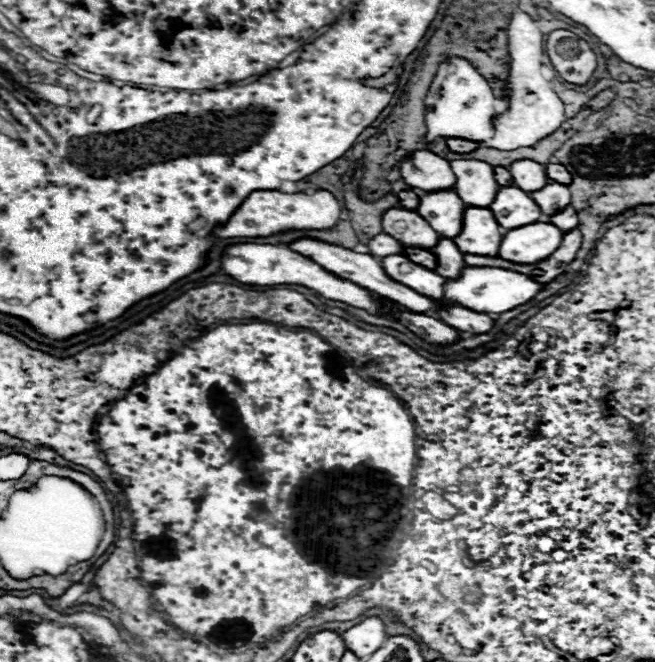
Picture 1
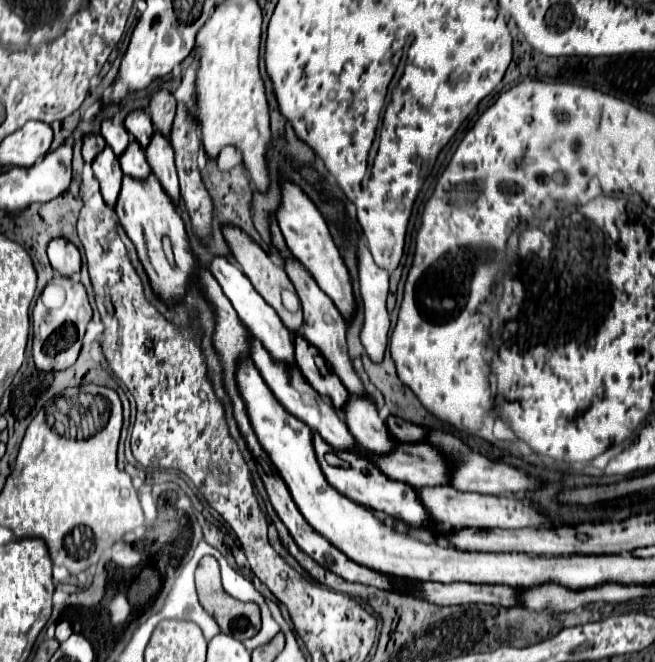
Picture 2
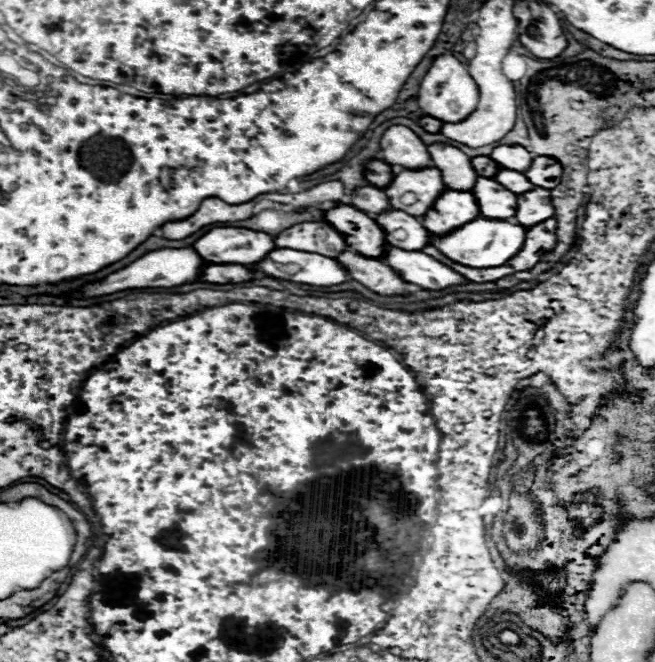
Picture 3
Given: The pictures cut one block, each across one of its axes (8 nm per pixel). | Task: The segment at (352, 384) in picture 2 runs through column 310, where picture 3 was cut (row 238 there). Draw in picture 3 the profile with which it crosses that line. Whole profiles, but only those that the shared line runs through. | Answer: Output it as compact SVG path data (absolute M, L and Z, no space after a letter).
M326 220L300 222L280 232L276 236L276 246L302 252L316 252L324 256L338 256L342 250L348 250L348 244L340 236L340 232Z

